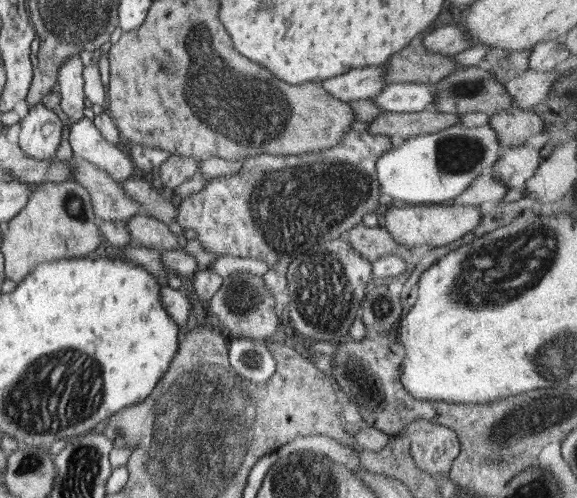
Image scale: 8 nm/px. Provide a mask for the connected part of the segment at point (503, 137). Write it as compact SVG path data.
M512 106L490 114L489 127L496 133L501 146L512 149L523 146L531 136L542 132L544 122L532 109Z

